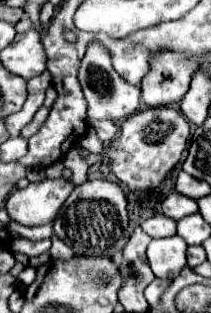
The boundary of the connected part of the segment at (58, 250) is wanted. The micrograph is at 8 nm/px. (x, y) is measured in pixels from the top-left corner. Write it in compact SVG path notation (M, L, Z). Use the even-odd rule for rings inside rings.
M54 234L50 236L50 240L52 240L52 248L50 248L50 256L60 256L60 258L68 258L68 256L72 256L72 250L64 244L64 242L60 242Z

